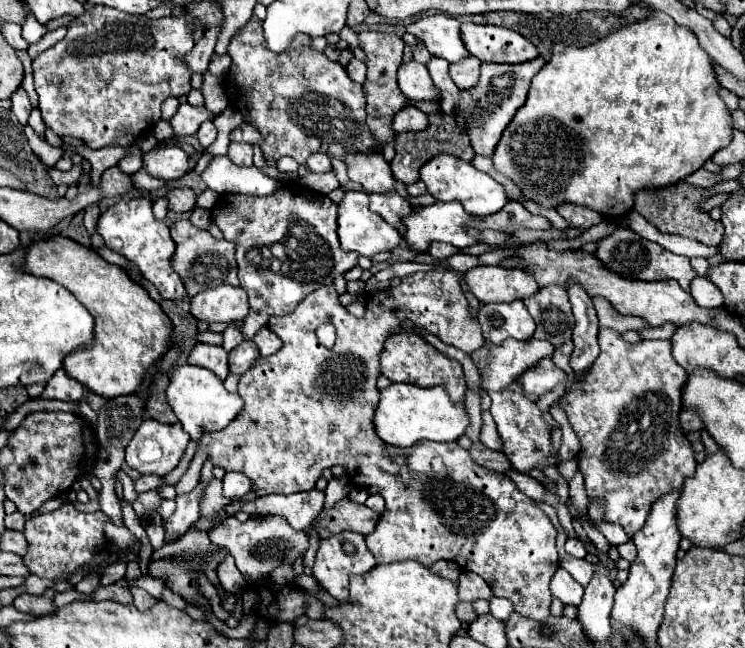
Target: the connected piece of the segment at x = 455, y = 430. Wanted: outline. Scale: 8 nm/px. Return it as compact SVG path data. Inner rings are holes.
M392 383L380 391L380 401L374 413L374 429L378 437L394 447L412 447L422 439L430 441L458 441L470 425L466 405L454 403L444 387L416 387L410 383Z

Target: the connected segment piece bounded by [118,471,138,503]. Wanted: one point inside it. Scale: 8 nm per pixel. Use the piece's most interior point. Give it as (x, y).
(130, 495)

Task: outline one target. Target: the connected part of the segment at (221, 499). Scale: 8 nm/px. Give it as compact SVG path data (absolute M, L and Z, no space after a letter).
M212 479L210 485L206 487L206 495L202 499L202 517L214 517L216 511L220 511L224 505L232 503L222 495L222 483L218 479Z

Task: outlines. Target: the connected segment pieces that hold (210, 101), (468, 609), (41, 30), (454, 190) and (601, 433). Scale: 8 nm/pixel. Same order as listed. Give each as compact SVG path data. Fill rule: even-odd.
M206 71L204 75L204 83L202 83L202 95L204 95L204 105L214 113L220 115L226 107L228 107L228 97L226 91L220 83L218 77L214 77L210 71Z
M460 601L456 611L458 611L458 619L462 619L462 623L472 623L478 617L470 601Z
M26 11L26 23L22 25L22 37L28 41L28 43L36 43L44 33L46 33L46 27L44 25L40 25L36 19L34 19L34 15L32 13L28 13Z
M452 155L434 157L430 163L426 163L420 169L420 179L426 183L428 193L432 197L436 197L438 201L460 201L470 215L478 215L478 217L498 213L510 201L504 187L498 181L494 181L484 171L476 169L472 163L462 161L458 157L452 157Z
M600 329L598 343L598 359L586 379L572 385L562 403L584 451L580 457L580 471L584 473L588 495L602 497L606 519L610 523L620 523L628 535L634 535L642 529L652 503L664 493L680 489L684 479L694 475L694 451L678 423L678 415L682 411L682 387L686 385L688 373L674 361L670 341L628 343L618 331Z

